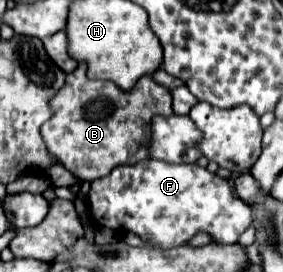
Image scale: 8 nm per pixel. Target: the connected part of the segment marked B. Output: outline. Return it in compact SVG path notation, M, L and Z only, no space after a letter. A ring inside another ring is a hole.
M79 64L71 74L65 78L65 86L51 98L53 118L41 126L41 136L51 154L59 158L59 162L77 178L81 180L97 180L109 174L115 166L121 164L135 164L147 158L149 150L149 122L153 122L155 114L173 114L171 110L171 94L165 86L153 82L149 76L143 76L137 86L129 92L117 88L113 82L107 80L89 80L85 76L87 66Z

